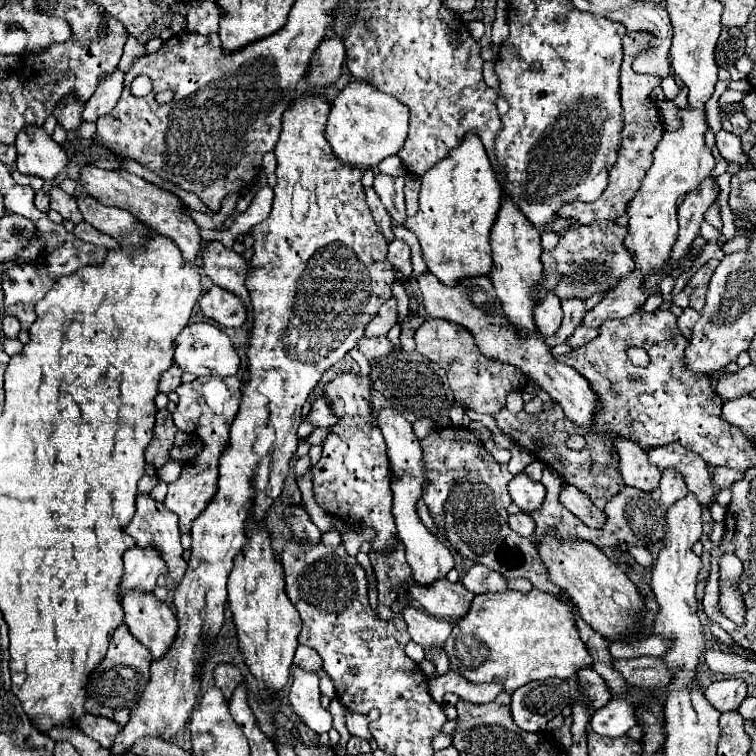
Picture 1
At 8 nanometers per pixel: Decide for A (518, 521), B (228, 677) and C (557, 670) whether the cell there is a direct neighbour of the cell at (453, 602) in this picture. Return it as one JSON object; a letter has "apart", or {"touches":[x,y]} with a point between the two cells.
{"A":"apart","B":"apart","C":{"touches":[468,609]}}

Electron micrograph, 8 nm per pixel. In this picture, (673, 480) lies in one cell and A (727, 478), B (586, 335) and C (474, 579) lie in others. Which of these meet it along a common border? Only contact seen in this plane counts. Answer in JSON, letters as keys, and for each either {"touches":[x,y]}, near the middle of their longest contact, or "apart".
{"A":"apart","B":"apart","C":"apart"}

